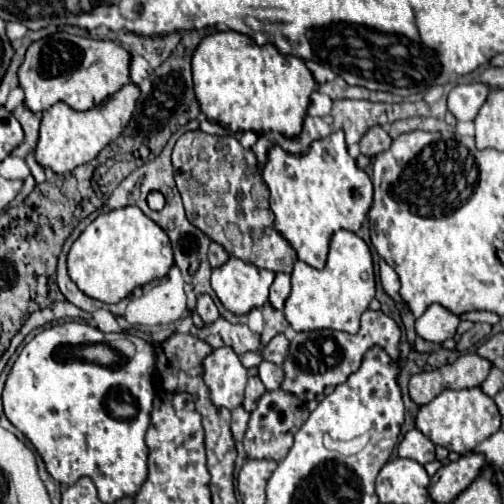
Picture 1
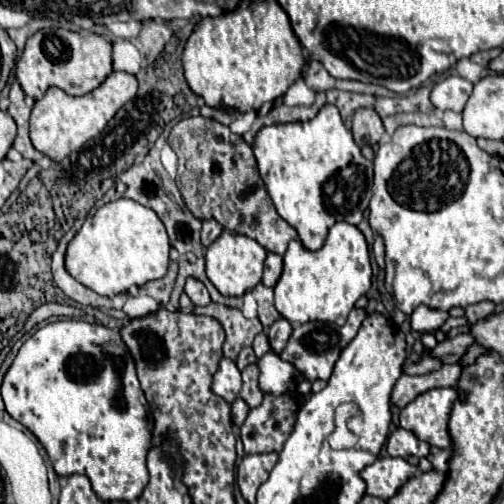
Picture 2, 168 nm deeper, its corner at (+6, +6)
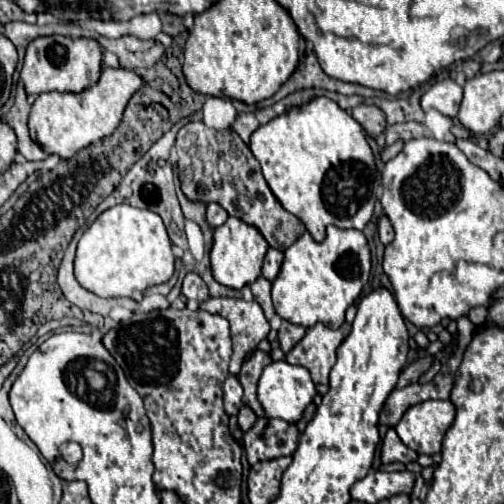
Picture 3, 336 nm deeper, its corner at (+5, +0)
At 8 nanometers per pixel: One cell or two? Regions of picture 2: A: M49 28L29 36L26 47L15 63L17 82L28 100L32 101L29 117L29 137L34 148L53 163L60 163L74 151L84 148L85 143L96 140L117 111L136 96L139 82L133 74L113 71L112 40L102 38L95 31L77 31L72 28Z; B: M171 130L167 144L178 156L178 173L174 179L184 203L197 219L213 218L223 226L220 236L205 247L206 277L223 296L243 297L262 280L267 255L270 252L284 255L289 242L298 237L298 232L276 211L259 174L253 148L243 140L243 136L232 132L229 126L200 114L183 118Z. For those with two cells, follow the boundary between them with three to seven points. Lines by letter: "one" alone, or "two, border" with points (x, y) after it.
A: two, border (113, 71), (96, 87), (81, 95), (71, 95), (52, 85), (32, 102)
B: two, border (223, 229), (229, 229), (232, 232), (244, 233), (253, 237), (269, 252)

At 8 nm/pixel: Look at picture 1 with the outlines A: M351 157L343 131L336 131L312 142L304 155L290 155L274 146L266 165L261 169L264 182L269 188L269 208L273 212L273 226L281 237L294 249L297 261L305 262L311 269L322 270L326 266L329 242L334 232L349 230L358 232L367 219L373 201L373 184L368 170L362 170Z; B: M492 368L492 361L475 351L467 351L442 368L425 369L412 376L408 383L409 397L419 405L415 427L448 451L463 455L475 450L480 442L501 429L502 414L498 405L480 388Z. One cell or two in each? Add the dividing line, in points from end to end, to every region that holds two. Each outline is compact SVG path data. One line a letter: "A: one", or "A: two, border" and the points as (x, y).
A: one
B: two, border (479, 387), (447, 388), (419, 407)

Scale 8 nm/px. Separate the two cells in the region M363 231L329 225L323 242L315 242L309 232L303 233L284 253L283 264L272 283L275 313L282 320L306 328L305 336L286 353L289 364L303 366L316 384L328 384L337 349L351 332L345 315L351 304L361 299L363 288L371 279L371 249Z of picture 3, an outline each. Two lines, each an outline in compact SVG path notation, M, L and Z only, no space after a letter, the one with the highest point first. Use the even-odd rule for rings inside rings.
M329 225L323 242L315 242L309 232L303 233L284 253L283 264L277 278L272 283L272 301L275 313L282 320L309 329L317 323L340 328L345 321L347 308L361 299L363 288L371 279L371 249L363 231Z
M347 322L337 329L317 323L306 329L305 336L286 353L284 360L289 364L306 368L314 385L329 385L330 373L336 364L337 349L351 329L352 324Z

